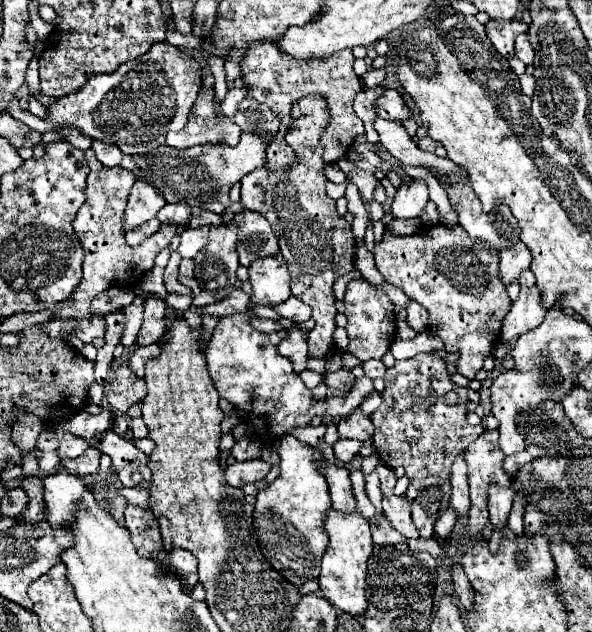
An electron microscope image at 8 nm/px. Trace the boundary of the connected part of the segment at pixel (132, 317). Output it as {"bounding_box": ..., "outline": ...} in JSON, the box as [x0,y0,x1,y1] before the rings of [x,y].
{"bounding_box":[122,296,144,348],"outline":[[[140,296],[134,298],[134,302],[126,308],[126,326],[124,326],[124,336],[122,336],[122,346],[130,348],[136,340],[136,332],[140,328],[140,320],[142,320],[142,310],[144,310],[144,302]]]}

